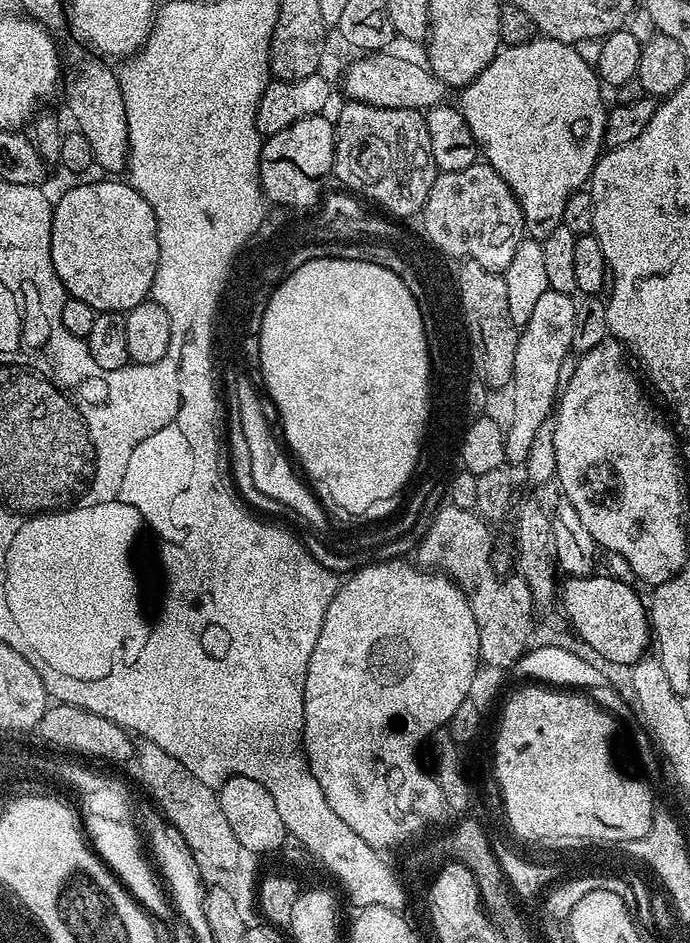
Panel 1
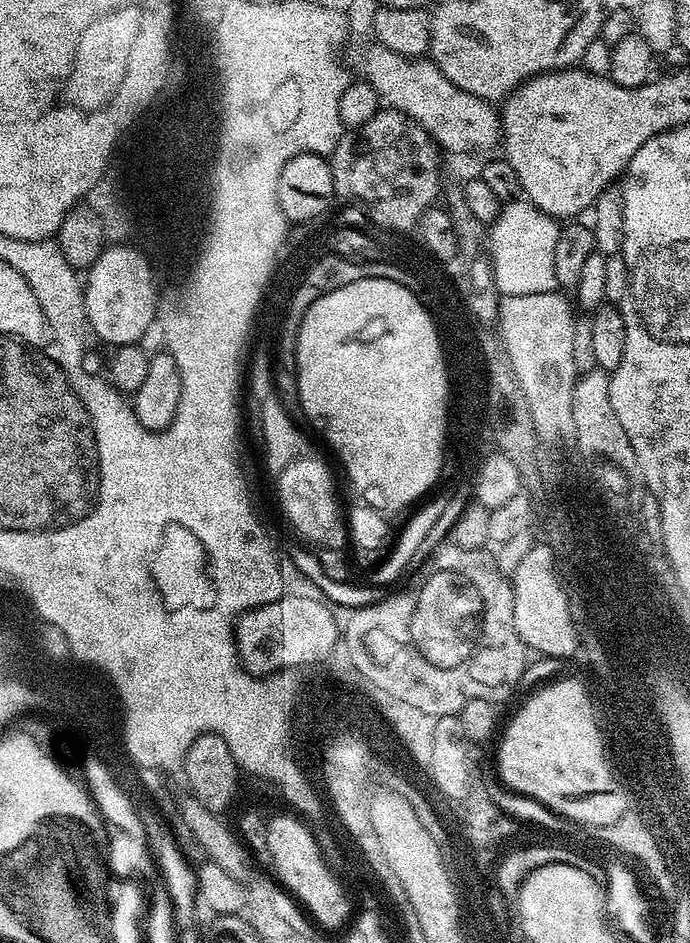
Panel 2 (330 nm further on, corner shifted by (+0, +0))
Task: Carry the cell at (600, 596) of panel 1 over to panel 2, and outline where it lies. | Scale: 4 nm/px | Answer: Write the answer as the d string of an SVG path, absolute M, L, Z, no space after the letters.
M533 543L510 579L514 594L514 630L518 630L518 638L522 638L525 648L544 658L575 657L578 645L570 606L548 545Z

